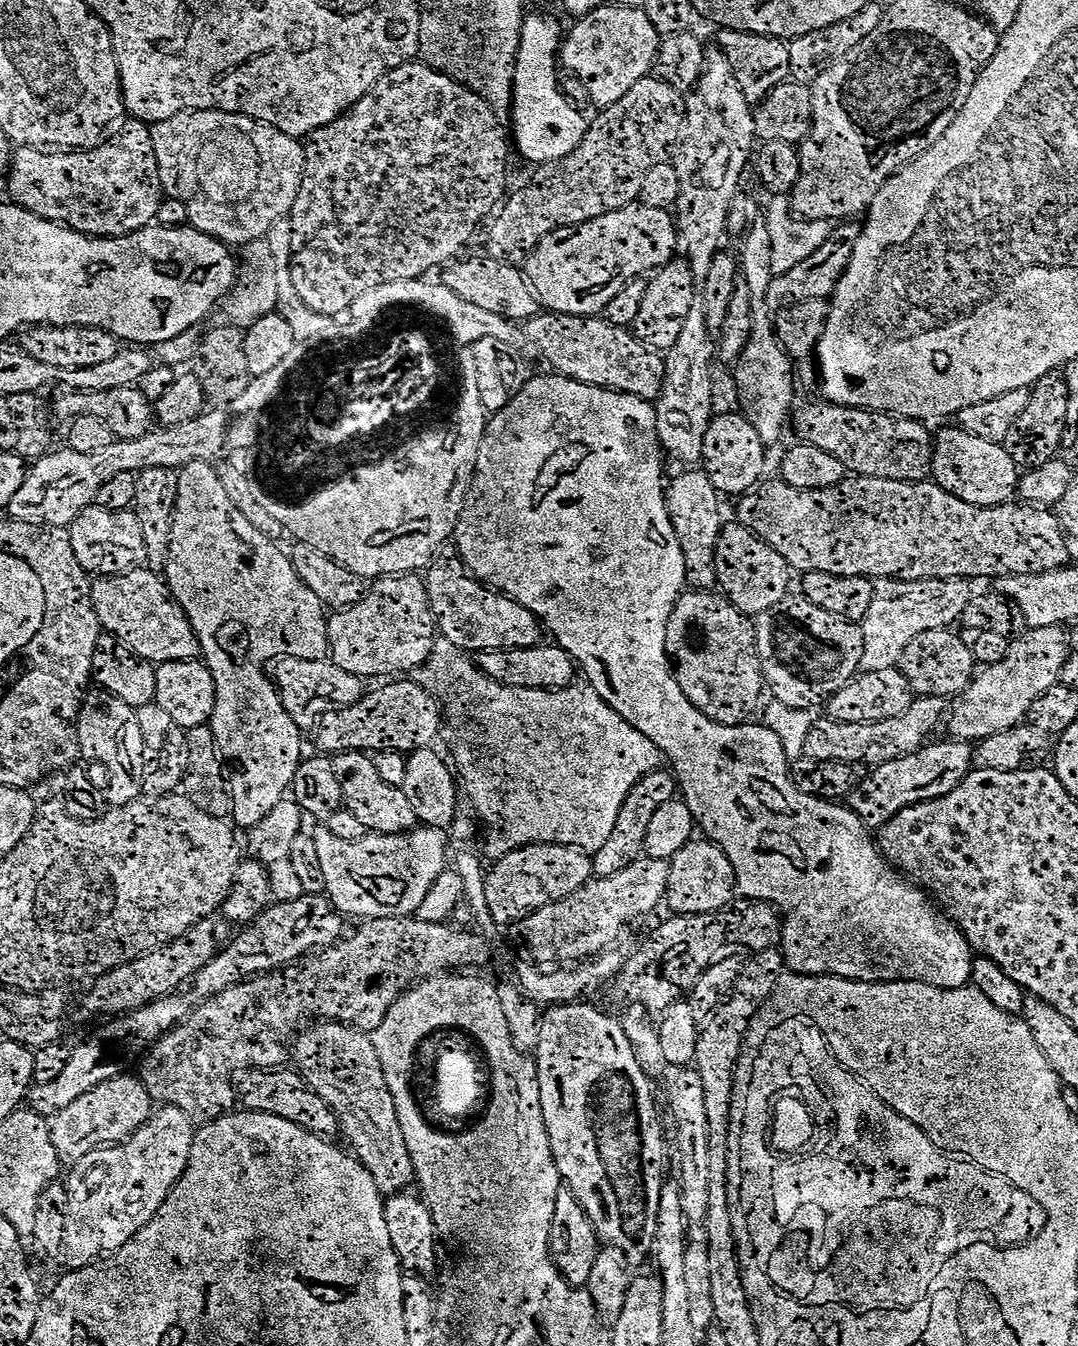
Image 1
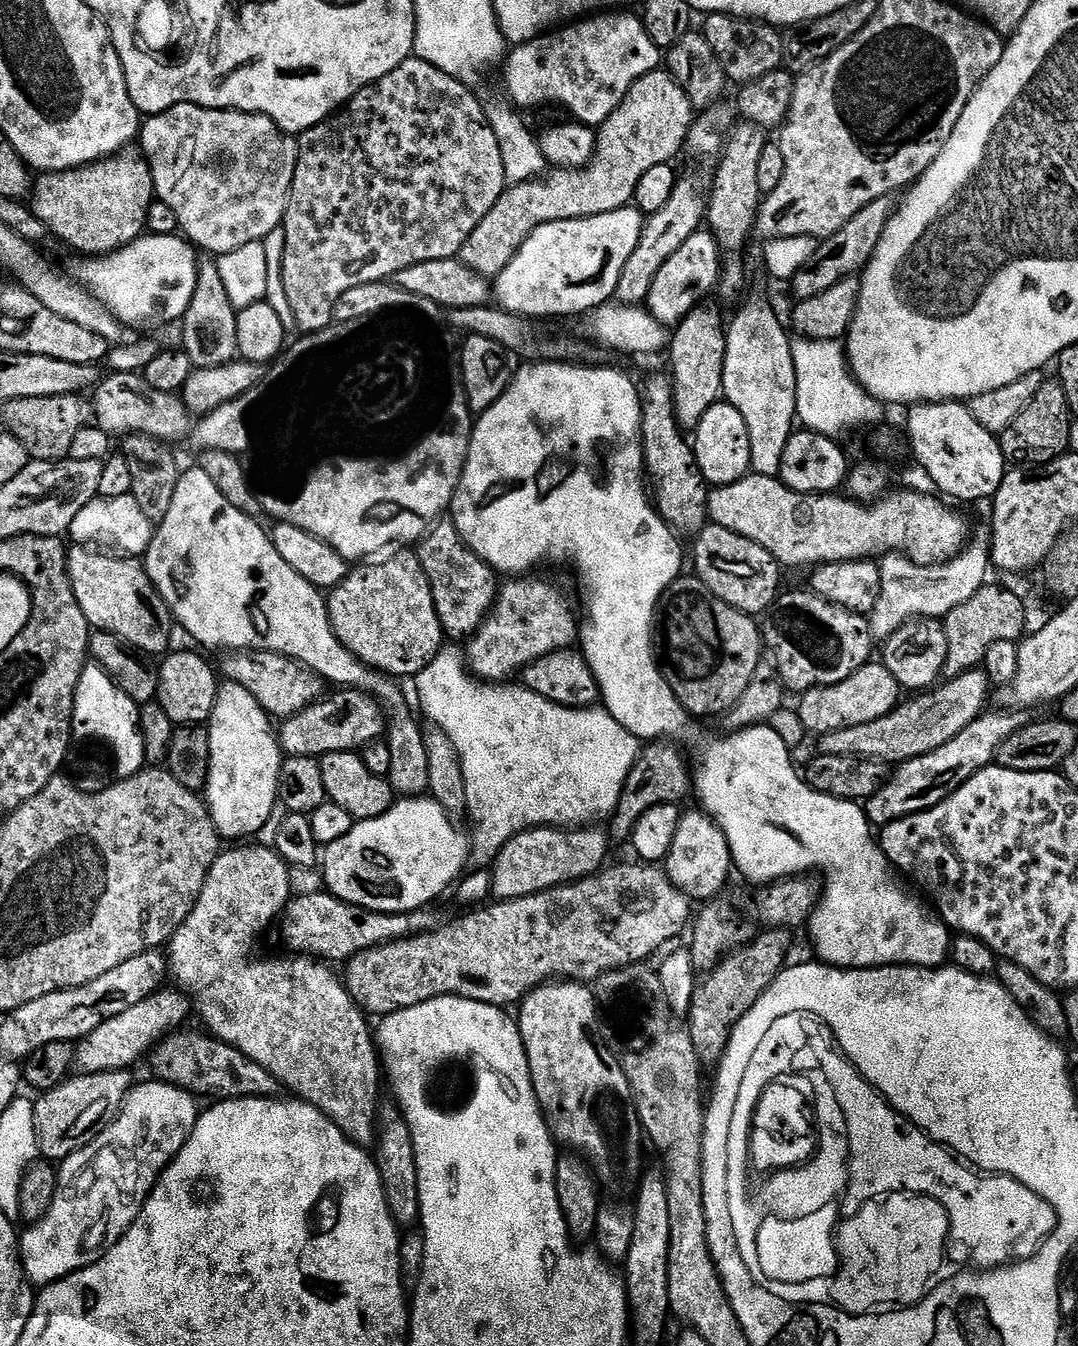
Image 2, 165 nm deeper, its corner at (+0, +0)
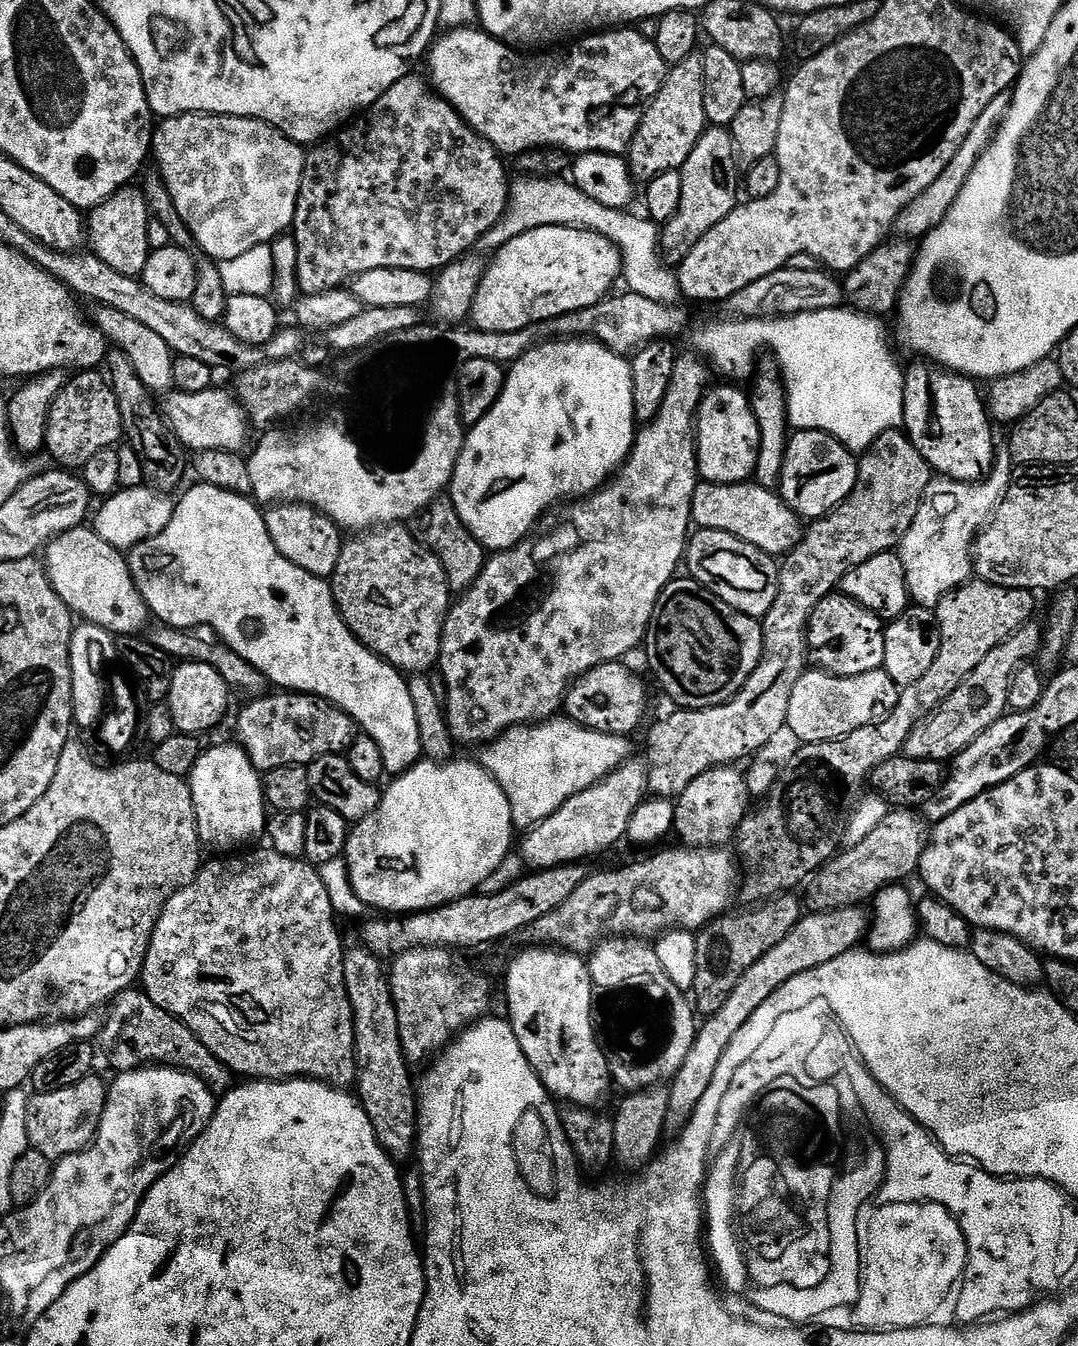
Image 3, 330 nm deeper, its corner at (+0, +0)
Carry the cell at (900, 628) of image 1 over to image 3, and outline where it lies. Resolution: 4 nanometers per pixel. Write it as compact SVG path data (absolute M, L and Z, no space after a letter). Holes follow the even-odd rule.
M997 463L983 480L974 484L962 484L959 480L947 478L936 478L929 483L928 489L924 492L924 499L920 501L920 509L916 511L916 516L912 519L911 524L904 529L898 545L904 582L913 605L921 604L928 610L935 609L947 592L953 592L955 588L961 588L962 585L973 579L976 537L980 535L992 513L996 511L1000 497L1003 496L1010 483L1009 465L1005 464Z

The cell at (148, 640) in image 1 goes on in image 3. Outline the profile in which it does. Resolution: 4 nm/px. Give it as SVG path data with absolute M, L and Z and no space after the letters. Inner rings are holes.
M91 527L71 528L70 531L63 532L61 536L52 537L51 540L47 541L42 560L48 571L48 581L58 594L58 598L62 598L62 602L73 617L105 628L109 634L115 634L117 637L138 636L145 631L144 627L146 627L145 629L149 627L148 603L142 598L138 586L132 580L132 571L125 553L119 548L110 546Z

